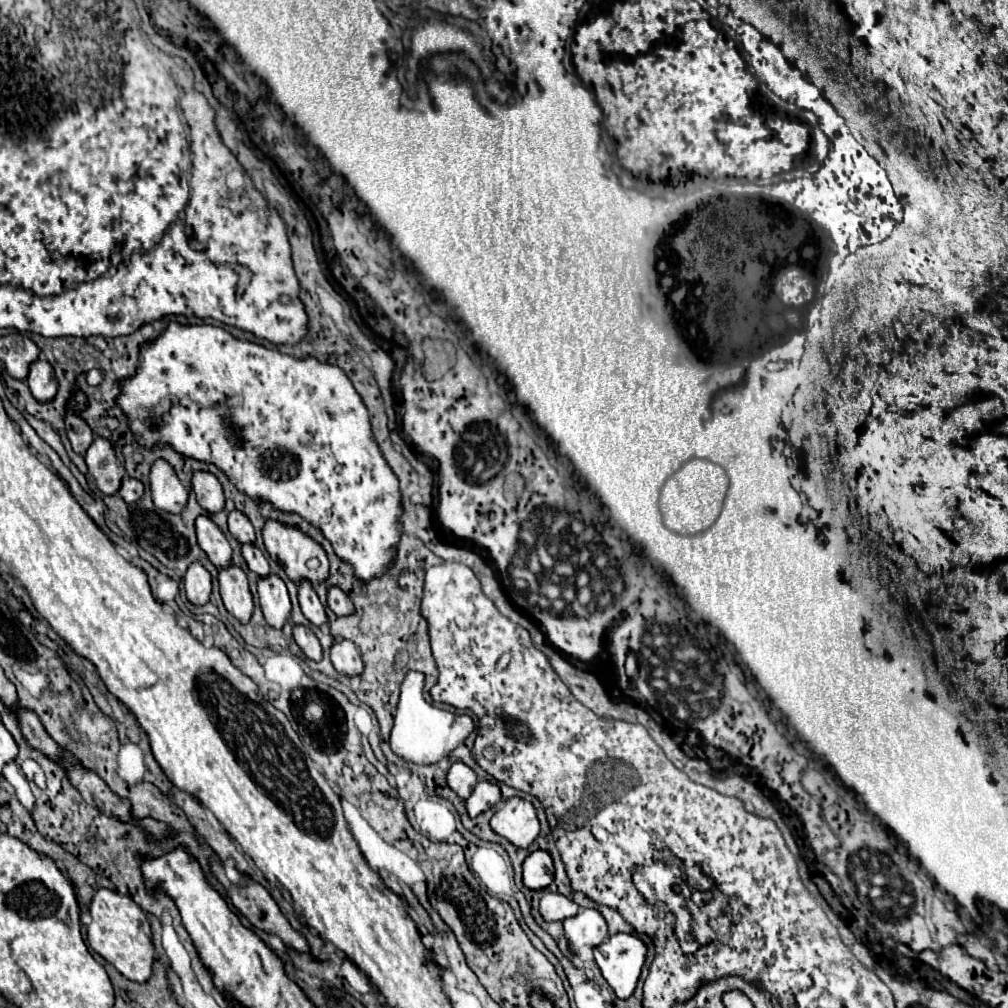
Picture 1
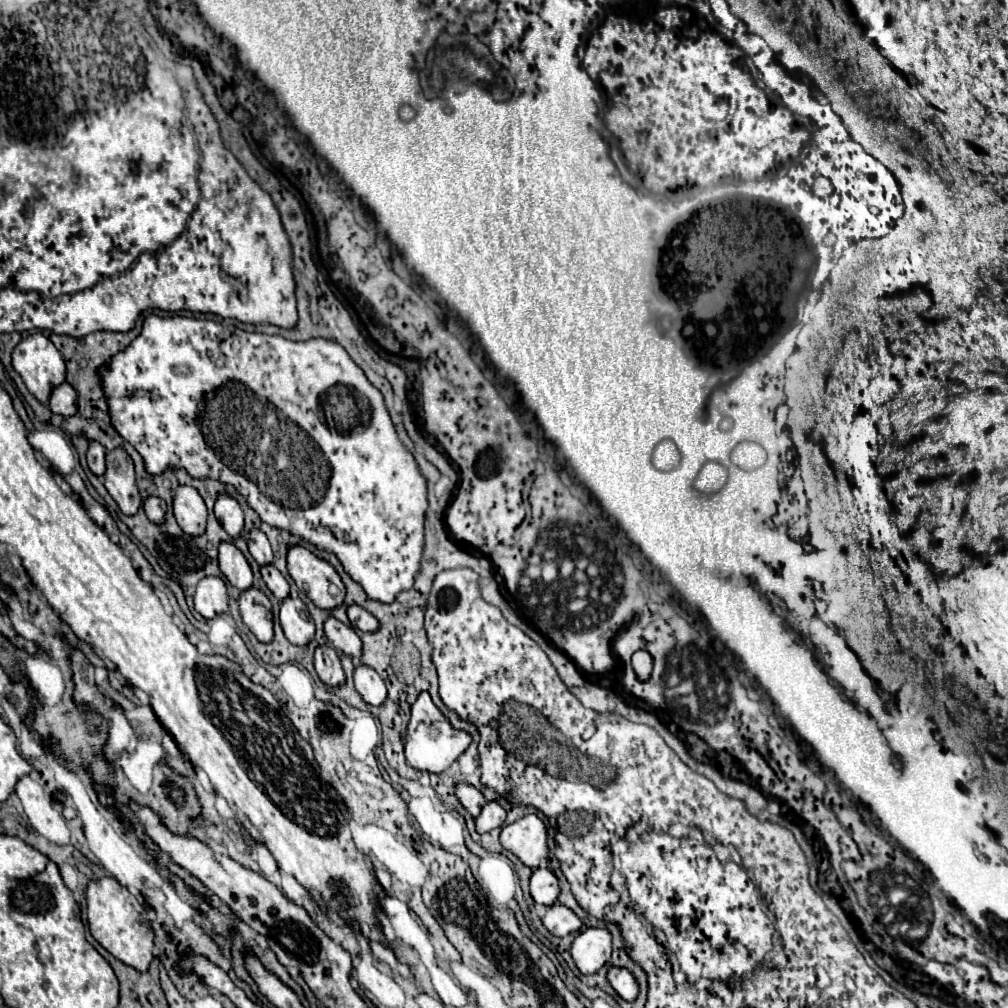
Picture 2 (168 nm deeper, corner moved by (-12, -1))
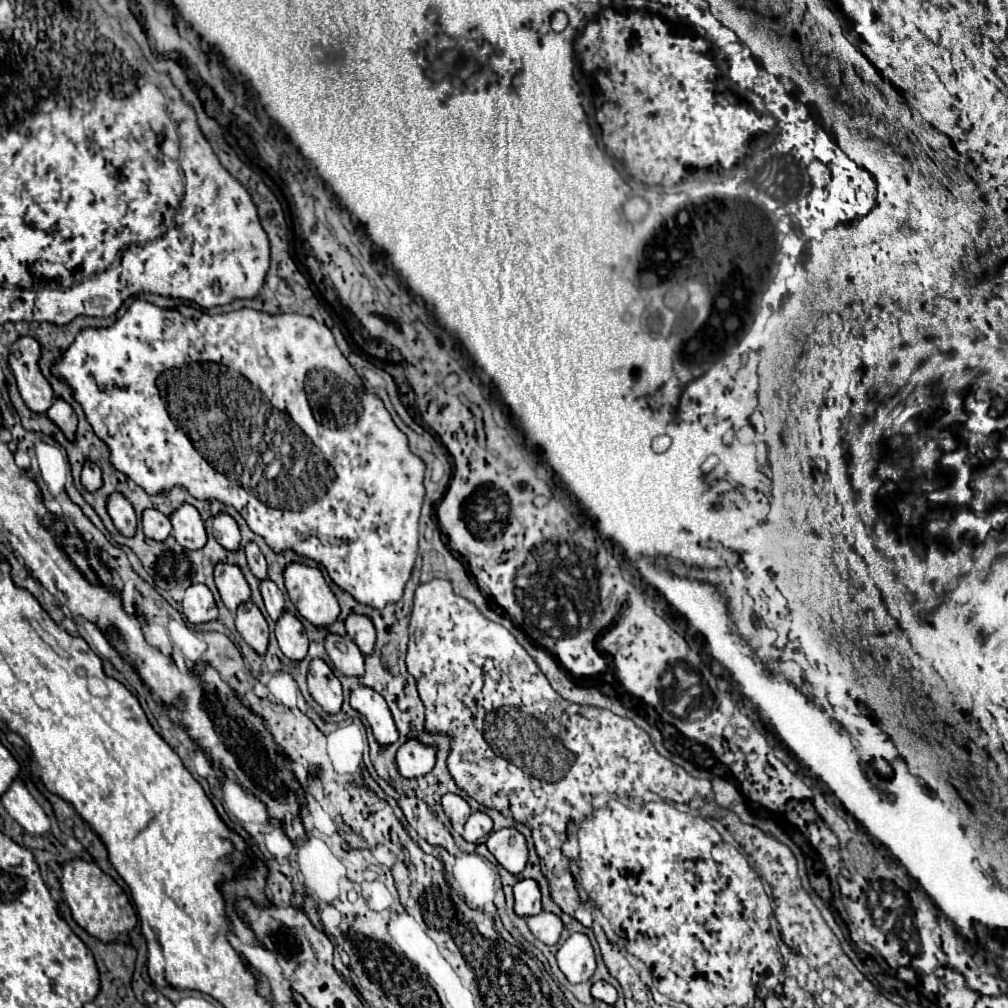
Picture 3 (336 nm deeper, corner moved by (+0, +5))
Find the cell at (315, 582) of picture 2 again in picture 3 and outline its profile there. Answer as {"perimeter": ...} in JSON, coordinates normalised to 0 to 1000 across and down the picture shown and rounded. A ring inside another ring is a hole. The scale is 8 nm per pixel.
{"perimeter":[[[288,558],[282,565],[284,585],[296,607],[313,621],[325,621],[337,609],[335,595],[323,579],[317,563]]]}

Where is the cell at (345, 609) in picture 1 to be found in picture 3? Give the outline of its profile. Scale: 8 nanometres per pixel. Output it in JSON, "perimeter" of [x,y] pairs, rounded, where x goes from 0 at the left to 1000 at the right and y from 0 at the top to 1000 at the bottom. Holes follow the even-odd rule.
{"perimeter":[[[347,609],[343,613],[343,625],[345,625],[345,631],[355,639],[359,649],[367,649],[371,645],[373,627],[371,627],[369,615],[365,611],[361,611],[361,609]]]}

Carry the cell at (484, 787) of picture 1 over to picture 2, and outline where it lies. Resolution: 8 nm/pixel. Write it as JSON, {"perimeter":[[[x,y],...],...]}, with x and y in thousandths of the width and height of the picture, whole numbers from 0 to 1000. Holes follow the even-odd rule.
{"perimeter":[[[484,796],[478,802],[478,808],[472,812],[472,825],[482,827],[482,825],[486,825],[490,821],[500,819],[500,813],[502,813],[500,802],[494,796]]]}

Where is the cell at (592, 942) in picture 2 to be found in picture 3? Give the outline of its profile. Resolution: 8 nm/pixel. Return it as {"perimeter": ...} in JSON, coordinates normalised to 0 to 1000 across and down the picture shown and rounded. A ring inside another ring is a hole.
{"perimeter":[[[569,925],[554,942],[554,958],[563,974],[581,974],[591,962],[591,948],[585,931],[579,925]]]}

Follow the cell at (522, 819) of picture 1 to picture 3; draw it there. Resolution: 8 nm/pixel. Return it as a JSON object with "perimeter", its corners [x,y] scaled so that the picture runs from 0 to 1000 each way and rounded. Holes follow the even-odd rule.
{"perimeter":[[[498,821],[484,829],[484,843],[492,849],[494,857],[508,867],[516,867],[524,855],[522,831],[512,821]]]}

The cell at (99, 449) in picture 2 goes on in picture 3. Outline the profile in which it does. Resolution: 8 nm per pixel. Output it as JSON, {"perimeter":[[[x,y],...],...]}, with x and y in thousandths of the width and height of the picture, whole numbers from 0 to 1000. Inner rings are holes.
{"perimeter":[[[85,456],[83,458],[83,464],[81,464],[81,482],[89,488],[97,486],[101,482],[101,470],[99,470],[99,464],[93,462],[91,456]]]}

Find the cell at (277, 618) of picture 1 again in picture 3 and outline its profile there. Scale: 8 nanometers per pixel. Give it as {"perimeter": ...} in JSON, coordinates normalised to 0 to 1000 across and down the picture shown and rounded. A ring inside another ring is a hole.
{"perimeter":[[[286,605],[274,615],[274,633],[280,647],[290,655],[300,655],[306,647],[306,631],[300,623],[300,617],[290,611]]]}

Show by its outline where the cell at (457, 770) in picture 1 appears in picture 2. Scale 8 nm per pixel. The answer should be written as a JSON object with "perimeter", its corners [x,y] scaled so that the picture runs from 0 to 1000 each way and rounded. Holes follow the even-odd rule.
{"perimeter":[[[454,778],[452,780],[452,792],[456,794],[456,798],[462,802],[462,806],[468,812],[472,812],[476,808],[478,800],[482,798],[480,790],[470,780],[466,780],[466,778]]]}

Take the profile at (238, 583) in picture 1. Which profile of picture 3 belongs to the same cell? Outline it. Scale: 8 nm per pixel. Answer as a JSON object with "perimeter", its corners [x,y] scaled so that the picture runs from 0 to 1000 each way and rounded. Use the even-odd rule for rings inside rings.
{"perimeter":[[[242,597],[234,603],[234,625],[238,631],[256,647],[262,649],[266,643],[266,619],[252,597]]]}

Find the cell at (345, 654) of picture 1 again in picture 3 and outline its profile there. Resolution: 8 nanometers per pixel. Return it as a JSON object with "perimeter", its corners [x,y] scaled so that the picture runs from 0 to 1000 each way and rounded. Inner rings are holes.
{"perimeter":[[[355,681],[347,687],[347,698],[351,704],[355,704],[369,720],[371,732],[377,738],[389,738],[395,732],[389,708],[385,704],[383,694],[367,681]]]}

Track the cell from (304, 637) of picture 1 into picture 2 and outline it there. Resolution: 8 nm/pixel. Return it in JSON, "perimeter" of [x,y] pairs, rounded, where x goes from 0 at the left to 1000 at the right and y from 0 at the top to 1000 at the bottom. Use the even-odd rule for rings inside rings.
{"perimeter":[[[315,641],[313,649],[312,649],[312,661],[313,661],[313,669],[315,673],[327,681],[327,683],[335,683],[341,681],[343,671],[337,659],[337,653],[333,649],[333,645],[329,641]]]}

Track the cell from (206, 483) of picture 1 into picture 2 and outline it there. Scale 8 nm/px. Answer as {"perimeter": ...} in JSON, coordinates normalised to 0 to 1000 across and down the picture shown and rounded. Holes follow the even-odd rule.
{"perimeter":[[[218,492],[214,496],[214,502],[212,502],[212,510],[216,514],[216,518],[220,520],[220,524],[230,532],[230,534],[236,534],[240,524],[242,524],[242,510],[240,510],[240,504],[236,502],[236,498],[230,494],[230,492]]]}

